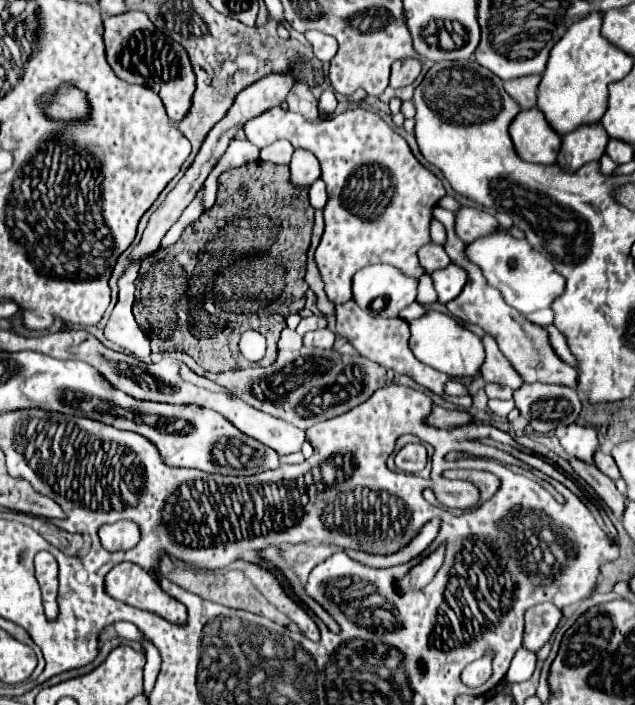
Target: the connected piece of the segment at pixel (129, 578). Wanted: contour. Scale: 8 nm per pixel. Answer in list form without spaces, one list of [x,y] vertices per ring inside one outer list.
[[[125,561],[113,567],[111,573],[107,573],[105,577],[105,589],[107,595],[115,597],[117,601],[129,603],[139,609],[155,611],[171,623],[185,623],[187,619],[187,607],[167,595],[159,587],[159,581],[153,573],[143,571],[135,563]]]

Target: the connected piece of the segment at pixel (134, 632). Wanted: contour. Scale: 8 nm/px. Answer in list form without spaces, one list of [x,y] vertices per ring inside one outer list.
[[[119,621],[119,623],[115,623],[113,627],[115,627],[115,631],[117,631],[117,635],[119,635],[121,639],[127,639],[127,641],[137,641],[137,643],[141,643],[143,647],[147,645],[145,637],[141,635],[141,631],[139,631],[139,629],[137,629],[133,623]]]

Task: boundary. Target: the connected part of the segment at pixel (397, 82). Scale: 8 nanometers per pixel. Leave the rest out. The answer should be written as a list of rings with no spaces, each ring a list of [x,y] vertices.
[[[401,59],[401,61],[395,61],[393,67],[391,67],[389,85],[393,89],[405,87],[405,85],[413,83],[419,73],[421,73],[421,61],[419,59]]]

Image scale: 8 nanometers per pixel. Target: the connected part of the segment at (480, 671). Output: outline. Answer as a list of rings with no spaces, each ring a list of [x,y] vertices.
[[[492,654],[470,663],[461,673],[462,682],[469,687],[484,684],[492,673]]]

